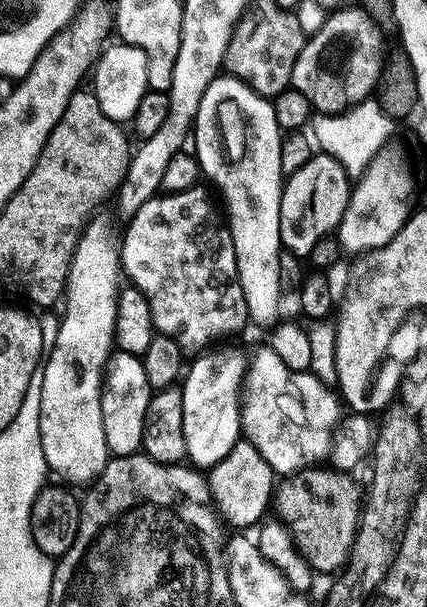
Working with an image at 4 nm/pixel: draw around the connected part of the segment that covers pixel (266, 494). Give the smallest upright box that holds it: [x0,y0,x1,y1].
[206,439,274,530]

